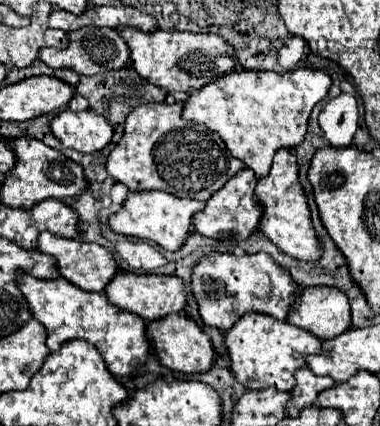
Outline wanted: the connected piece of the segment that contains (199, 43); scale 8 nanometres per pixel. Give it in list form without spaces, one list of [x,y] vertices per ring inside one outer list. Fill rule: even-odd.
[[[134,27],[118,29],[120,35],[126,39],[130,47],[130,65],[150,83],[166,89],[168,93],[174,91],[192,91],[202,89],[204,85],[236,71],[234,49],[228,41],[214,33],[190,33],[190,31],[154,31],[144,33]]]

